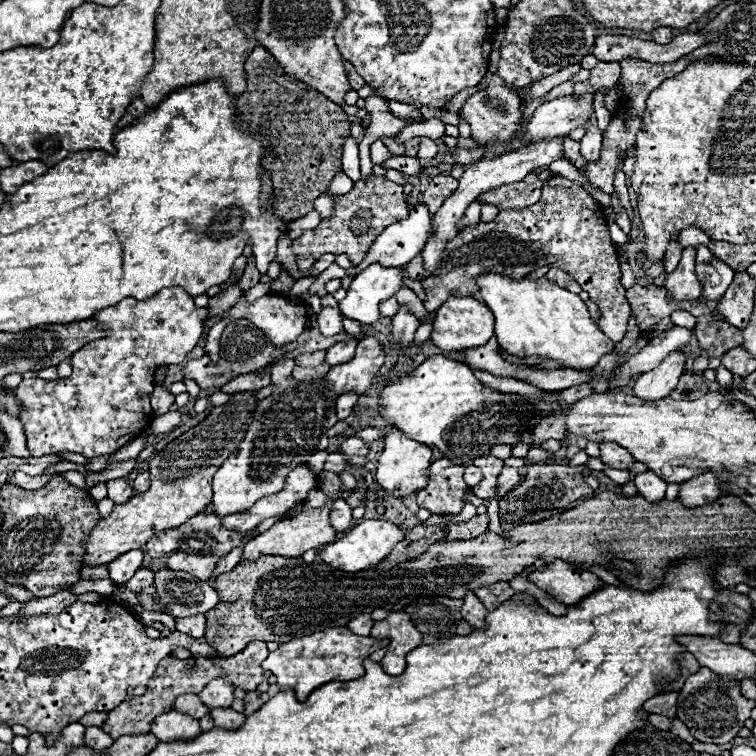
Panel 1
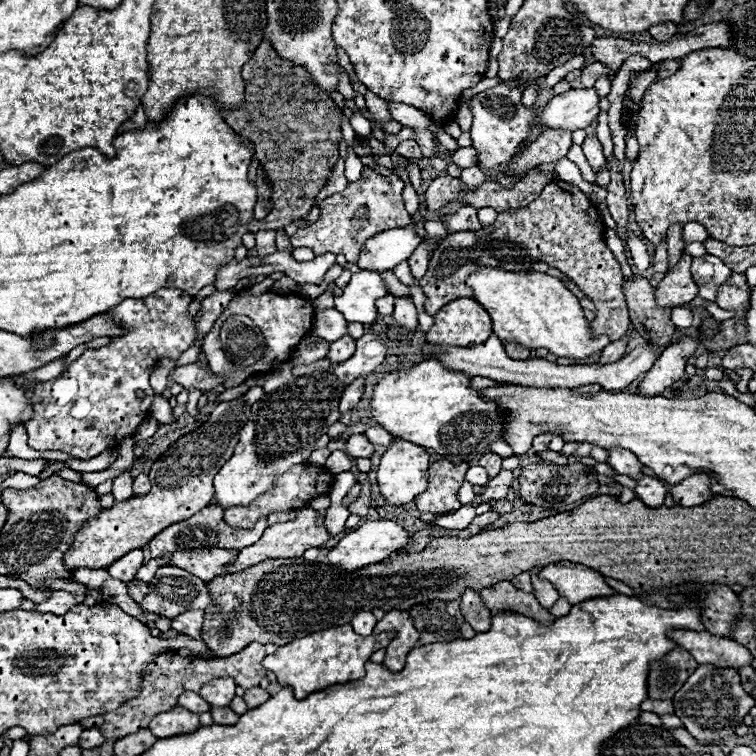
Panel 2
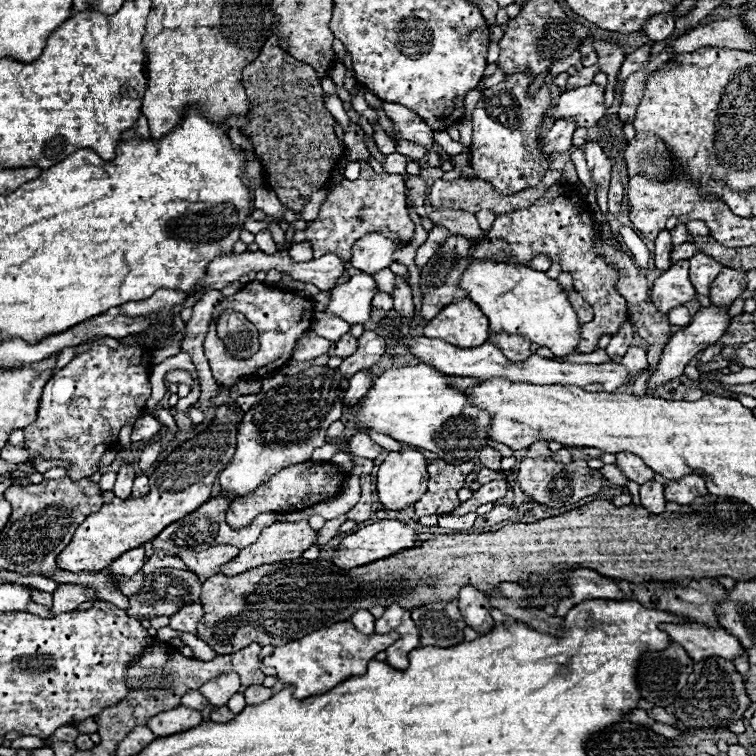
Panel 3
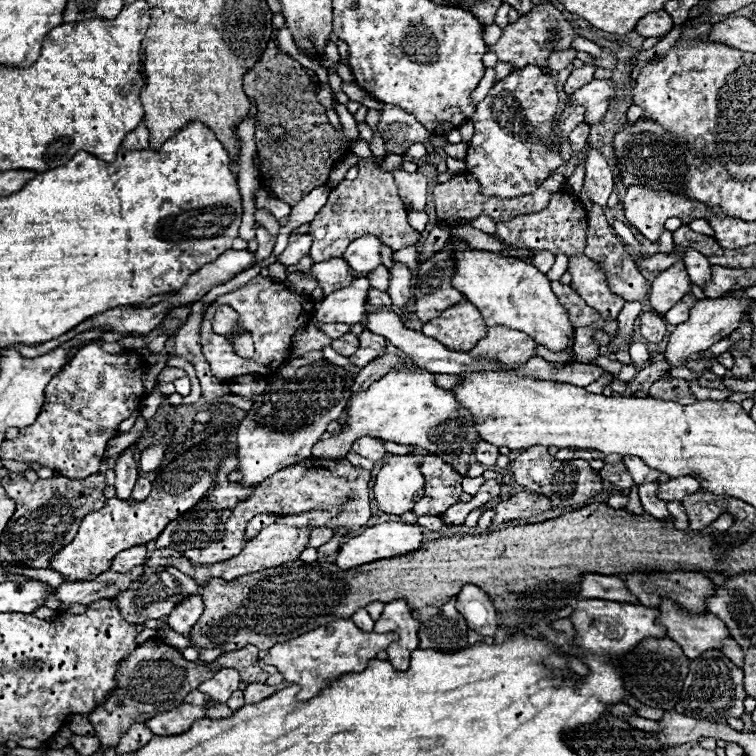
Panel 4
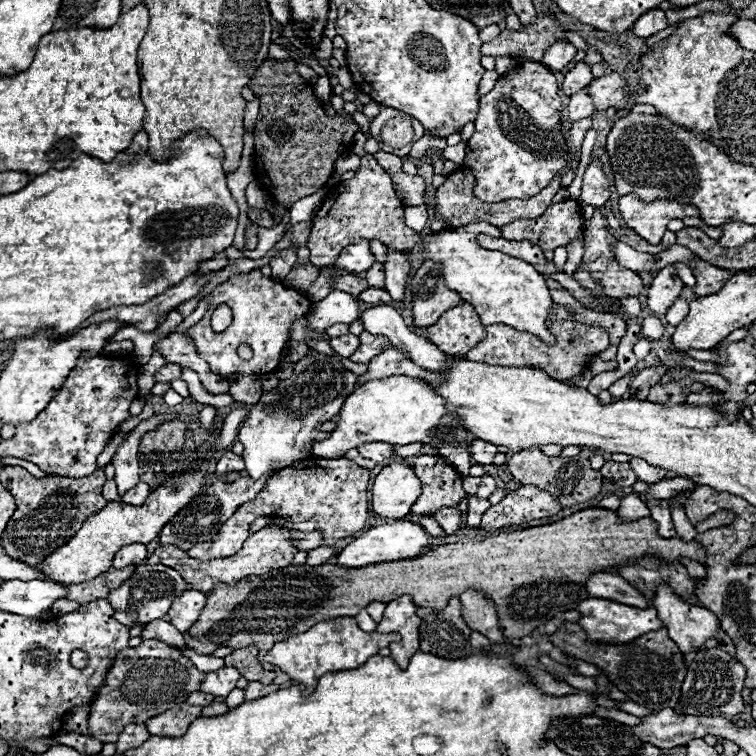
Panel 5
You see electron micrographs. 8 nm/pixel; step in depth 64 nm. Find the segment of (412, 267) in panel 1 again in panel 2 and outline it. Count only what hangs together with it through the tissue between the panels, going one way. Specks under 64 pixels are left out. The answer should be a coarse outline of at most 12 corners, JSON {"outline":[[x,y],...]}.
{"outline":[[424,240],[410,256],[414,278],[422,278],[428,268],[434,240]]}

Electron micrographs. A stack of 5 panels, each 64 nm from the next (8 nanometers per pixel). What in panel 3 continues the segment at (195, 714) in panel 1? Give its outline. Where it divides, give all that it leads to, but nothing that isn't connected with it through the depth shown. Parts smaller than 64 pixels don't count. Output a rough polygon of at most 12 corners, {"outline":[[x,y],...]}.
{"outline":[[198,690],[182,696],[182,706],[204,710],[208,700]]}

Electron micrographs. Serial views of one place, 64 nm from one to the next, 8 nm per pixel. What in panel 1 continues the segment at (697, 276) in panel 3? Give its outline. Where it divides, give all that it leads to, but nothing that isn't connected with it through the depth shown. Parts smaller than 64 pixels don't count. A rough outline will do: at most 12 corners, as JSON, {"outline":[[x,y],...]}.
{"outline":[[722,260],[696,264],[702,296],[718,300],[734,278]]}

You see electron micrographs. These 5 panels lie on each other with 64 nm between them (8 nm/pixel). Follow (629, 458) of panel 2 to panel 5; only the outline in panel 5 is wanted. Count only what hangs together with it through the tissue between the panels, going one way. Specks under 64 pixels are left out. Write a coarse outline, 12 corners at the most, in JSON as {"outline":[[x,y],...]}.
{"outline":[[632,458],[630,466],[638,480],[652,484],[666,478],[666,470],[650,466],[640,458]]}

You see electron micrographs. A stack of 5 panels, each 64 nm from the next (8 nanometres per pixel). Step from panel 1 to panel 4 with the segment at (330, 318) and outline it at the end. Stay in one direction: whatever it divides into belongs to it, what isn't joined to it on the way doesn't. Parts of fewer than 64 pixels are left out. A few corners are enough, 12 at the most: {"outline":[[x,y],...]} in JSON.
{"outline":[[318,322],[316,328],[322,330],[332,340],[350,332],[350,326],[340,322],[322,324]]}

